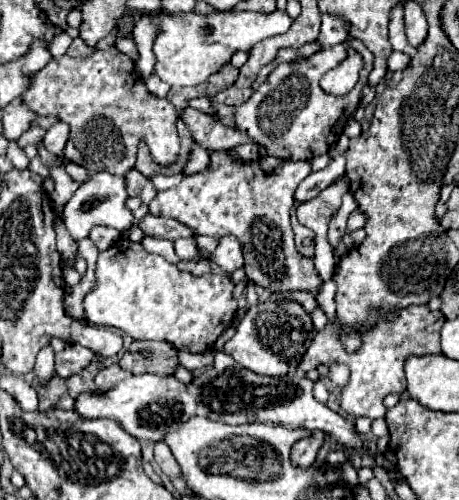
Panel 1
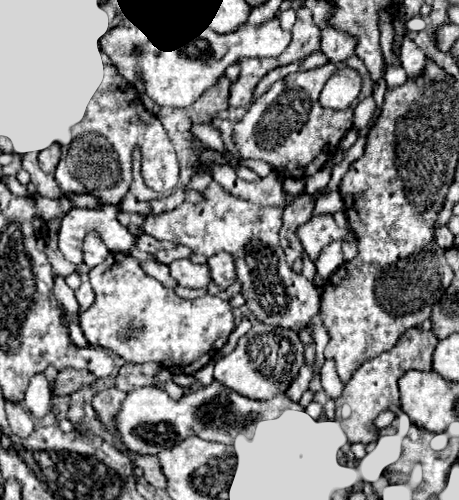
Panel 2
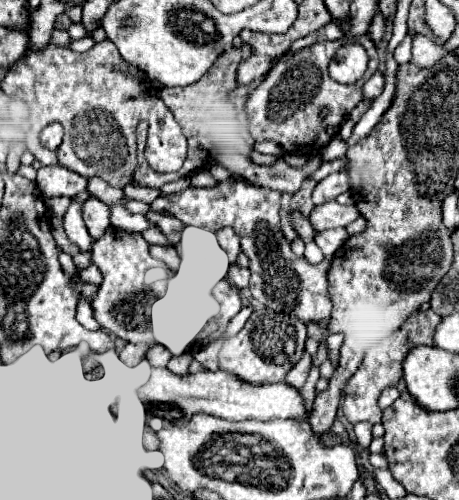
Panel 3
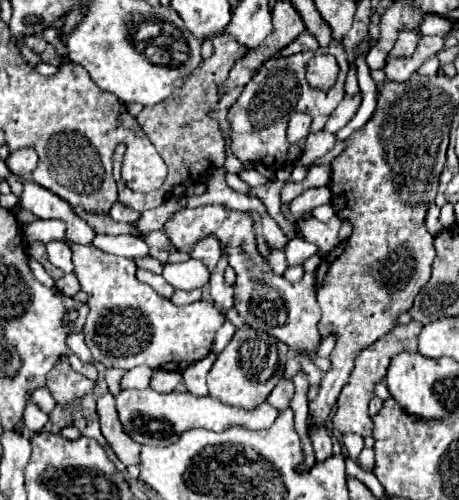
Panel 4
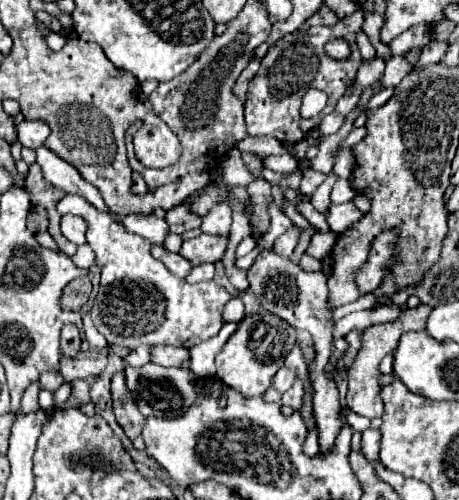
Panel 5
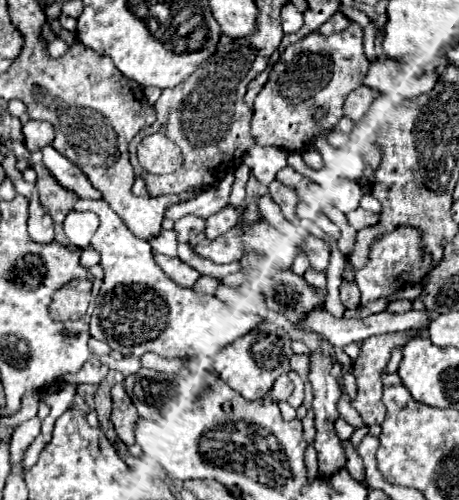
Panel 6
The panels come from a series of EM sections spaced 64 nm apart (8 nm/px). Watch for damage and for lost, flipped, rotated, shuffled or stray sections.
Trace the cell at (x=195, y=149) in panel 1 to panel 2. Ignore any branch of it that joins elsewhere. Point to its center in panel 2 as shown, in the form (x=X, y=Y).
(x=200, y=181)

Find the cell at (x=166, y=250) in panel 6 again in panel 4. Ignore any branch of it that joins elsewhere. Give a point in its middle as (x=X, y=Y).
(x=128, y=246)

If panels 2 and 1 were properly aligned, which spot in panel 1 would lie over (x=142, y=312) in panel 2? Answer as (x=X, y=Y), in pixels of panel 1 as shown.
(x=147, y=292)

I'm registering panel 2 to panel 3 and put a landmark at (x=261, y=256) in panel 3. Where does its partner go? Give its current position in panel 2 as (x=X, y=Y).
(x=255, y=276)

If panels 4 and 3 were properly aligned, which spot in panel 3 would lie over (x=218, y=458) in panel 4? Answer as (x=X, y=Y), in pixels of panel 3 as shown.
(x=227, y=440)

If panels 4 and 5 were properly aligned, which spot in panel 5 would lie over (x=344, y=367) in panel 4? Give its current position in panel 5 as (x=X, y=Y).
(x=355, y=346)

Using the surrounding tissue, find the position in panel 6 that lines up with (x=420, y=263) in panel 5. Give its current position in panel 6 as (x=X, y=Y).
(x=427, y=270)

